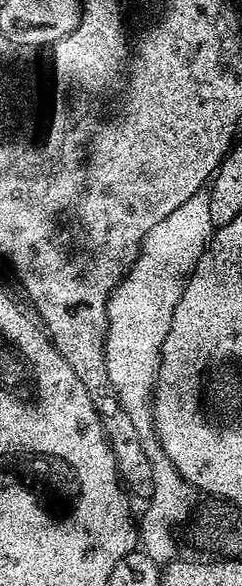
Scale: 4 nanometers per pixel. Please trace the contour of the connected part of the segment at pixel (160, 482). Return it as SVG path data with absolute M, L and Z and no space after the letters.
M199 193L194 195L184 205L174 207L160 221L160 225L152 225L148 233L142 239L142 250L138 252L138 259L130 267L130 271L118 283L118 287L110 294L110 300L106 302L106 364L108 365L108 377L114 386L120 405L132 417L132 425L136 425L136 433L142 436L144 454L148 461L152 461L152 493L148 497L150 508L146 516L140 519L140 550L148 553L152 561L159 565L170 563L179 558L178 543L174 540L174 526L178 522L189 520L196 506L196 492L194 486L184 481L182 474L172 465L172 461L164 453L164 449L158 444L157 435L151 433L154 429L154 412L152 410L152 392L155 383L158 382L158 363L162 360L162 346L168 337L168 329L172 323L172 313L176 311L176 305L182 296L182 290L186 288L186 280L193 273L194 266L205 253L206 246L211 241L212 232L215 230L212 221L212 213L208 210L209 194Z

